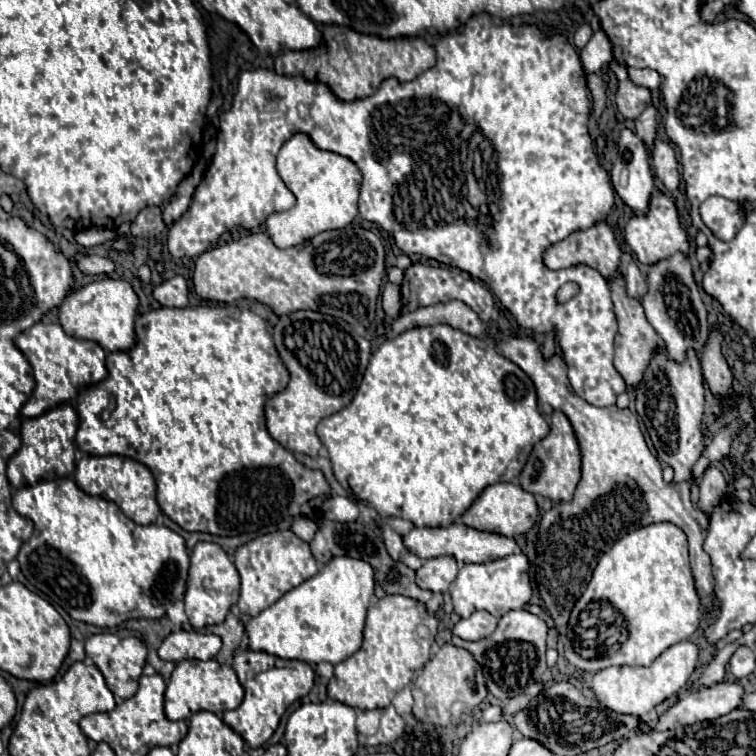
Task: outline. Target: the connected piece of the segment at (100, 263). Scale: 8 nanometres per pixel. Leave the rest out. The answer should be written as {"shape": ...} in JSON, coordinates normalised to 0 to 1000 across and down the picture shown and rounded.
{"shape":[[[118,337],[102,345],[102,353],[112,361],[112,364],[147,364],[152,358],[152,348],[128,337]]]}

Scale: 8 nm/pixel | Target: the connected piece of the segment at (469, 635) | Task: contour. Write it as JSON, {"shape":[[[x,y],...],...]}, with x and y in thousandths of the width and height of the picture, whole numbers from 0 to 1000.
{"shape":[[[628,808],[620,819],[610,819],[599,829],[599,840],[607,840],[615,848],[636,848],[657,832],[657,816],[644,808]]]}

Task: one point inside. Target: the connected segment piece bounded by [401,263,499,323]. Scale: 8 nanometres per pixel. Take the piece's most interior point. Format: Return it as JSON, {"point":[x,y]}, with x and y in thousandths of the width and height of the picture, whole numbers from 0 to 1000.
{"point":[560,377]}

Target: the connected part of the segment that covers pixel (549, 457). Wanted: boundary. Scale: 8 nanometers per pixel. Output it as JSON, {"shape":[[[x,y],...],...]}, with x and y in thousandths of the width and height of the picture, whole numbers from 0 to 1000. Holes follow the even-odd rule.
{"shape":[[[734,544],[729,549],[729,573],[705,591],[705,599],[700,602],[697,615],[687,628],[687,642],[705,655],[729,660],[731,665],[747,665],[747,663],[758,660],[766,634],[769,634],[766,583],[761,578],[761,570],[758,570],[753,554],[742,544]],[[692,626],[694,626],[694,634],[692,634]]]}

